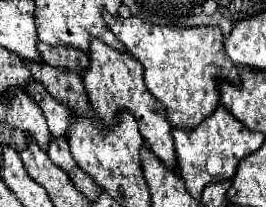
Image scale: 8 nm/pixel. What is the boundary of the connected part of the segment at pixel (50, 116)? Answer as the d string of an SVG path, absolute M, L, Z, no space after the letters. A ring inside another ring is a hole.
M30 79L26 85L26 93L30 97L34 97L34 101L42 107L44 117L48 121L48 129L54 137L64 137L68 123L70 123L70 109L66 109L66 105L62 105L62 101L58 101L56 97L52 97L44 85L36 79Z

